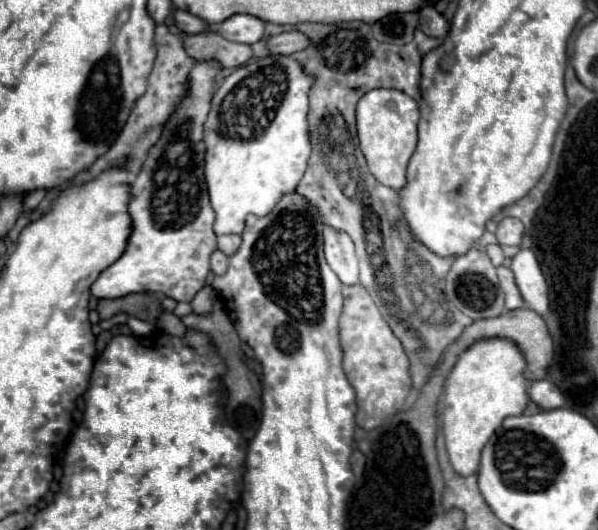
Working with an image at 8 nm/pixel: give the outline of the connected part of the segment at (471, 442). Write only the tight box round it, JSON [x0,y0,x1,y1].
[442,338,528,476]

